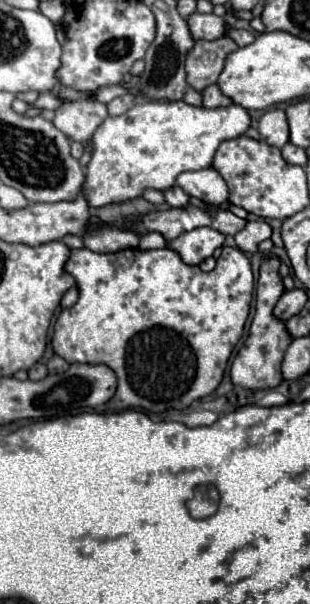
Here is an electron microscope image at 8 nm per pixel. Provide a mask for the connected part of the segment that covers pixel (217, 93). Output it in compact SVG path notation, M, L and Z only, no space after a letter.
M207 86L203 90L203 106L205 108L221 108L221 106L229 106L231 104L231 98L227 98L219 86Z

